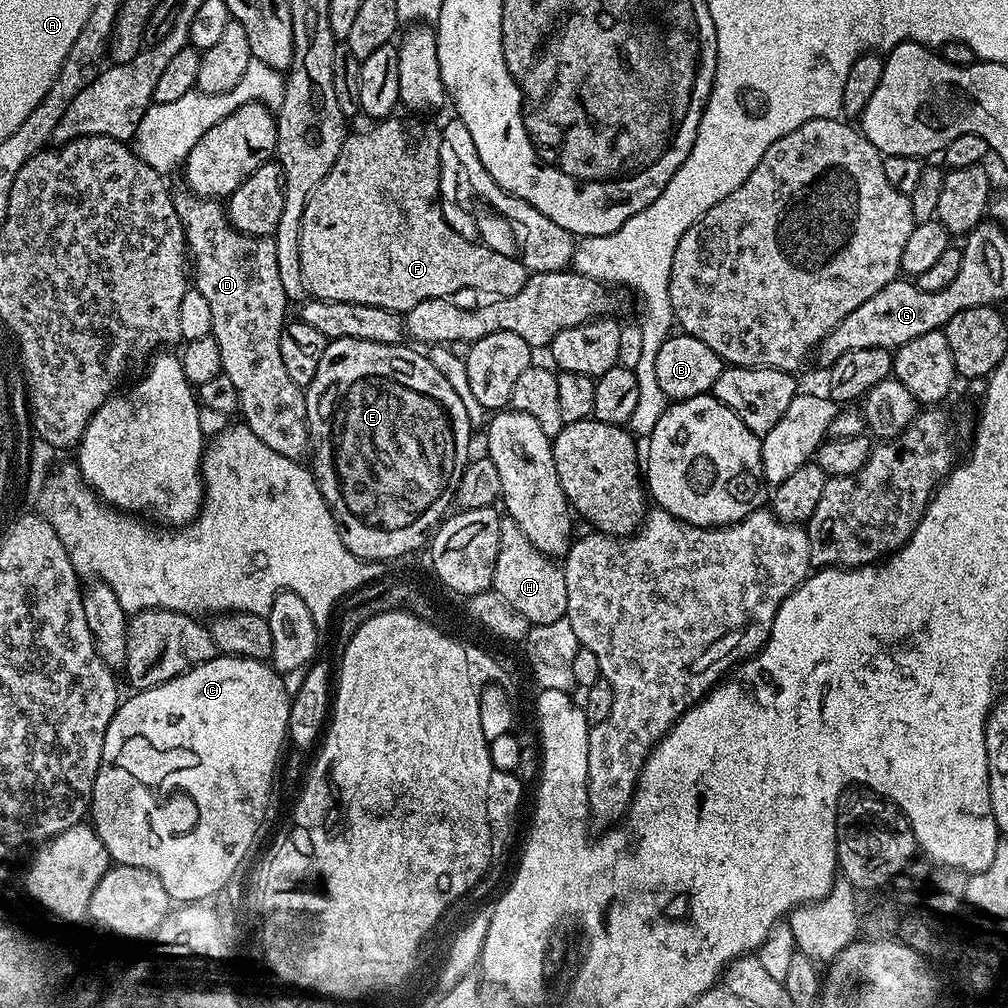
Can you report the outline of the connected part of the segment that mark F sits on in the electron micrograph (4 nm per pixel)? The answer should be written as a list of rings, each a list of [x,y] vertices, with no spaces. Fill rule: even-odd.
[[[389,118],[386,120],[381,120],[379,122],[373,123],[370,130],[365,132],[353,131],[351,134],[345,135],[344,145],[342,150],[338,150],[338,158],[334,162],[334,166],[330,166],[330,174],[326,174],[326,178],[322,178],[322,182],[318,182],[318,186],[314,191],[308,196],[308,201],[306,202],[306,210],[302,210],[302,230],[300,231],[300,237],[298,238],[298,262],[302,266],[302,278],[304,279],[305,289],[313,297],[319,298],[321,300],[333,300],[334,302],[358,302],[359,304],[365,304],[366,306],[382,306],[386,310],[391,312],[399,312],[401,314],[408,313],[414,306],[418,306],[418,302],[426,302],[430,298],[452,298],[457,294],[455,292],[464,292],[469,288],[472,292],[489,292],[489,297],[499,298],[501,296],[513,296],[518,294],[518,290],[522,290],[522,286],[526,286],[528,277],[530,275],[527,268],[525,268],[522,260],[516,256],[507,257],[505,254],[495,253],[494,250],[488,249],[484,242],[477,242],[476,240],[467,240],[462,238],[462,234],[454,234],[454,230],[448,224],[448,217],[446,215],[445,209],[442,207],[440,209],[440,204],[436,199],[440,196],[440,152],[442,153],[442,136],[439,131],[436,132],[428,124],[423,124],[423,119],[414,118],[418,120],[396,120],[397,118]]]

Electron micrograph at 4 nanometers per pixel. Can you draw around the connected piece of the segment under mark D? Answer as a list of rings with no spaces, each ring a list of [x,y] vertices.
[[[189,195],[187,199],[176,200],[176,213],[182,222],[184,243],[190,253],[191,263],[192,260],[196,263],[194,286],[202,294],[202,298],[210,302],[211,335],[218,342],[218,350],[222,352],[222,373],[234,382],[242,422],[261,442],[266,442],[266,446],[270,446],[274,454],[303,461],[310,452],[306,418],[308,401],[305,389],[297,386],[290,379],[290,374],[286,374],[286,366],[282,366],[280,331],[284,329],[289,315],[287,312],[290,301],[282,290],[282,277],[278,274],[276,241],[272,236],[248,236],[236,231],[228,221],[225,205],[219,199],[193,195]]]

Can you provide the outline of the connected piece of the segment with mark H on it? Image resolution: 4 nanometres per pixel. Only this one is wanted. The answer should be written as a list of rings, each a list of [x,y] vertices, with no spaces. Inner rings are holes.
[[[504,518],[500,521],[500,541],[498,542],[498,558],[494,562],[494,578],[492,579],[491,591],[502,594],[522,618],[528,620],[529,625],[545,624],[546,622],[558,622],[568,615],[566,606],[566,574],[563,567],[553,557],[542,554],[522,530],[518,530],[518,522]]]

